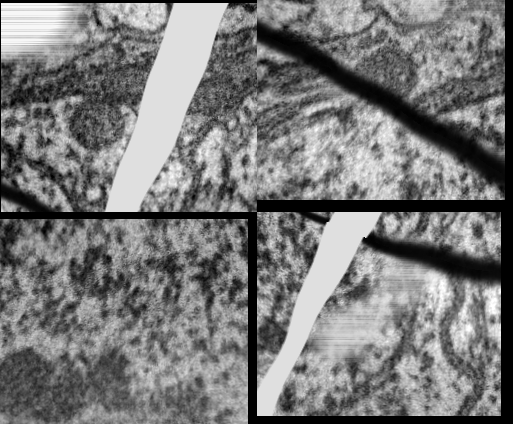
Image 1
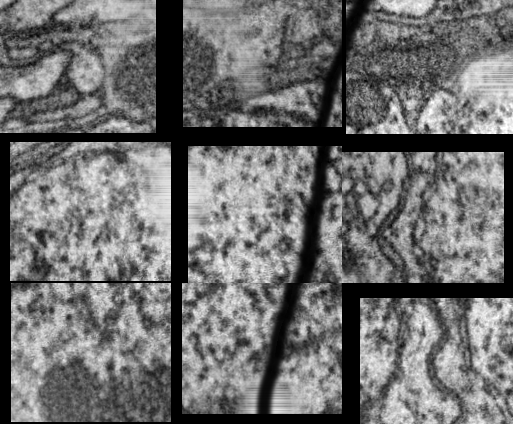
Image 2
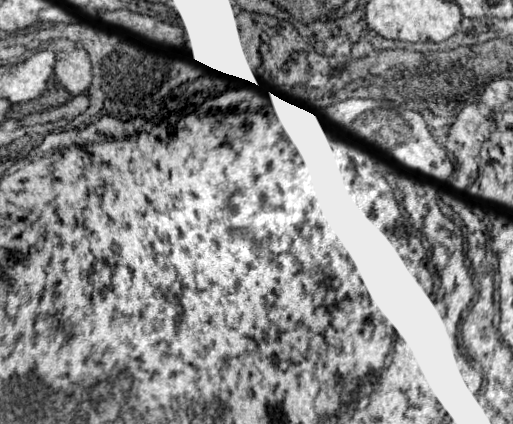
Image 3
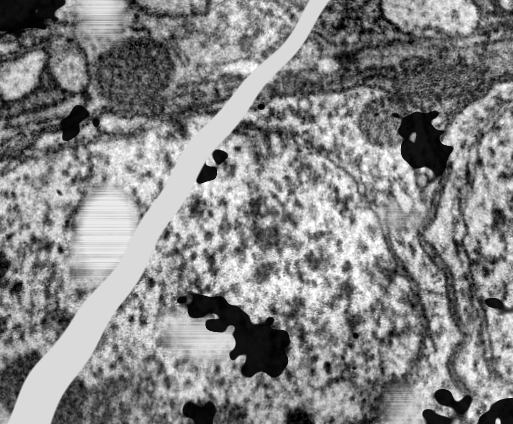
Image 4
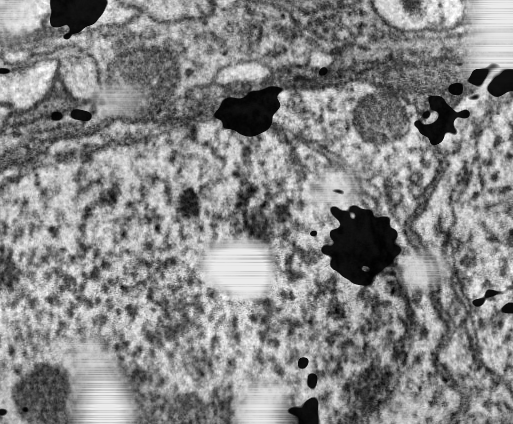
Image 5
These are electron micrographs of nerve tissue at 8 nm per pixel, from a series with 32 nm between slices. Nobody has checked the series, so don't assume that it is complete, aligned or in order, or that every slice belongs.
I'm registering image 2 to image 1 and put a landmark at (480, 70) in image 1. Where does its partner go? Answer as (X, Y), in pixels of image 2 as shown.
(288, 59)

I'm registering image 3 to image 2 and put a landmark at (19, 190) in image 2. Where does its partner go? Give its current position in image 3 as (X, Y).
(0, 183)

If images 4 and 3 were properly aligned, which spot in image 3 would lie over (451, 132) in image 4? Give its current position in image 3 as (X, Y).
(458, 131)

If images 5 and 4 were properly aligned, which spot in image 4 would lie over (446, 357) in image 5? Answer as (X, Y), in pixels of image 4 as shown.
(462, 366)

